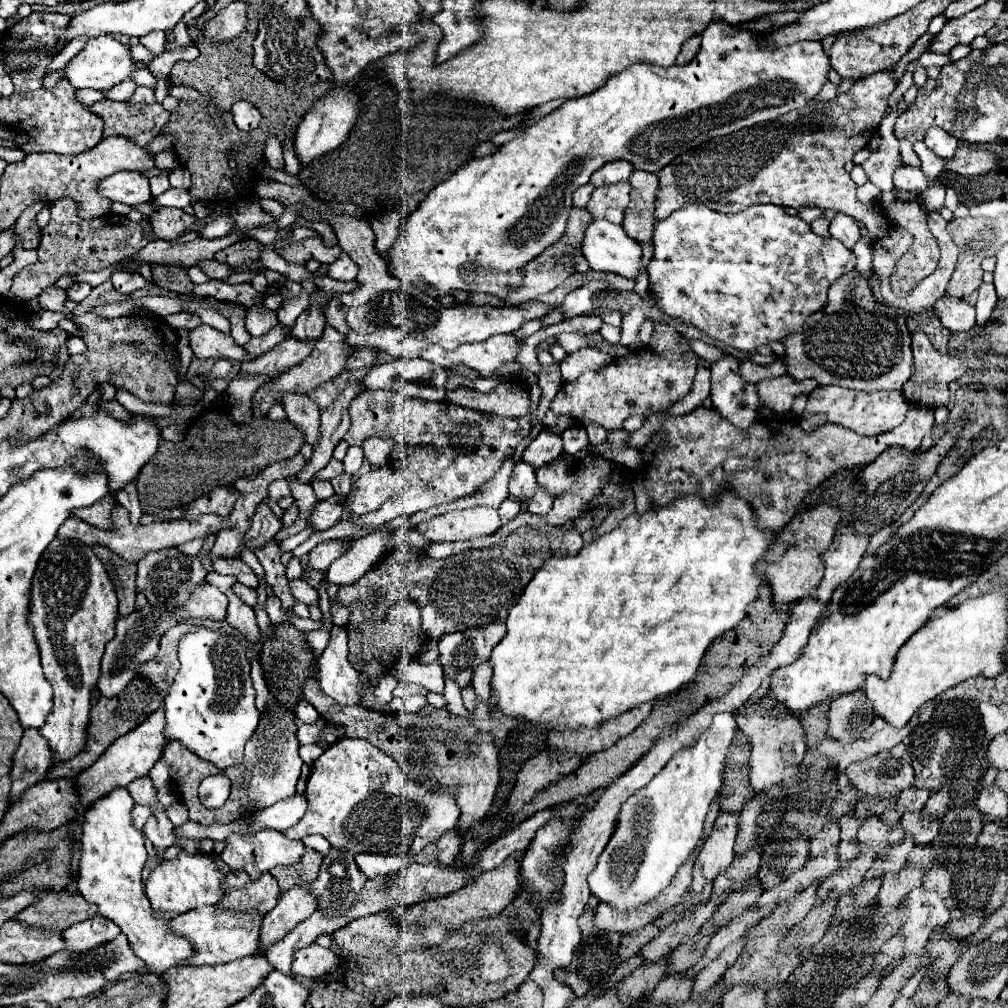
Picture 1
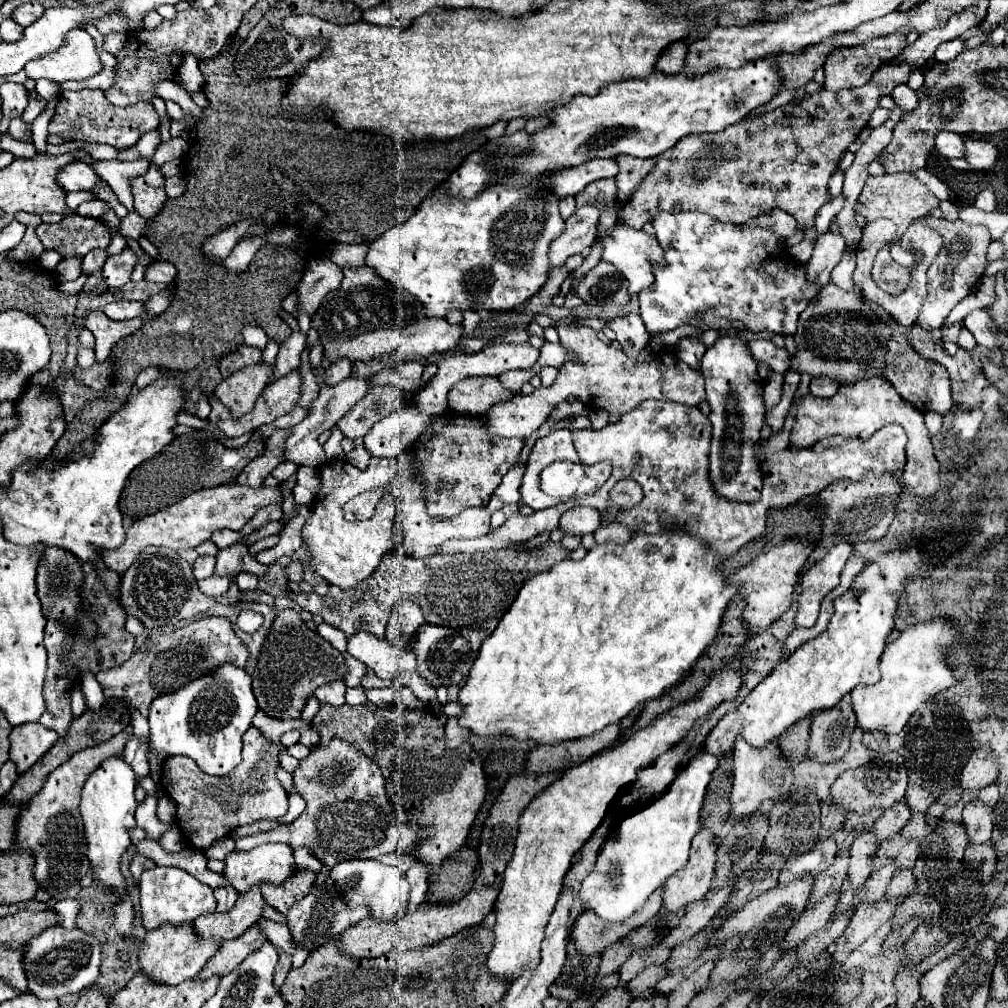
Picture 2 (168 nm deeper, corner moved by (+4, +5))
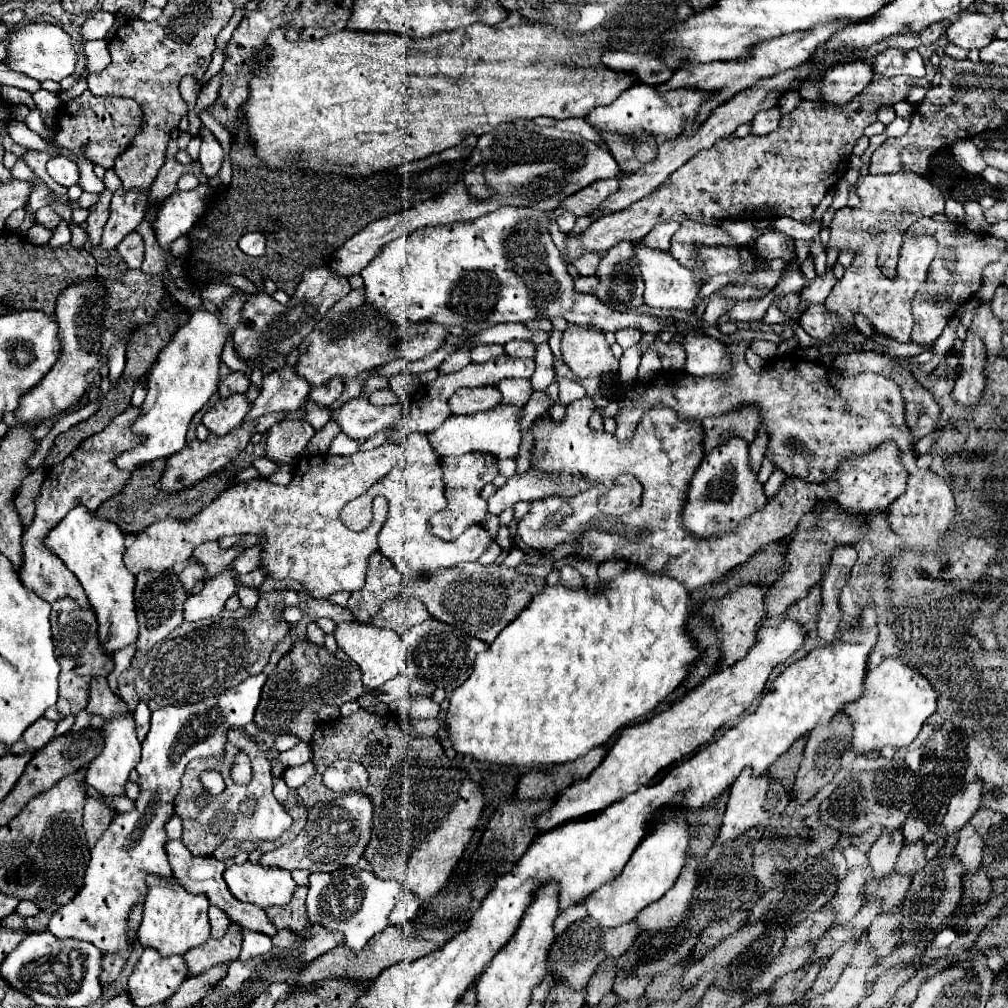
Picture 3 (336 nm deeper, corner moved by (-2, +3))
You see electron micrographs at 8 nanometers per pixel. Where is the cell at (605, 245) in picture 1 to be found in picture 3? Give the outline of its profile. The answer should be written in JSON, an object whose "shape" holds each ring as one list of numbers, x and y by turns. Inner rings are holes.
{"shape":[[644,241,634,245,634,253,638,259,638,269,640,275,644,279,646,291,644,291,644,301,650,307,658,307,658,309,680,309,680,311,690,311,698,307,698,291,702,287,702,281,694,281,694,275,690,273,690,269,682,267,670,251,658,251,658,249,650,249]]}

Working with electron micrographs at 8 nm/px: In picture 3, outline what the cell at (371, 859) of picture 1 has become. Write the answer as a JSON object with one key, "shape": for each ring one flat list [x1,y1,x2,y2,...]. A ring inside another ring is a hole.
{"shape":[[342,867,334,873,312,873,308,891,308,921,322,923,330,931,344,933,344,945,352,951,360,951,376,933,388,927,388,917,400,897,404,895,402,885,394,879,380,879,372,871,362,867]]}

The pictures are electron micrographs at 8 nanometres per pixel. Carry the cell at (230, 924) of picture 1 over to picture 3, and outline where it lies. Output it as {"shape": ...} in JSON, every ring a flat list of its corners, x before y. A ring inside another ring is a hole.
{"shape":[[146,947,128,979,128,993,138,1007,150,1007,172,997,190,977,184,955,162,957,156,949]]}

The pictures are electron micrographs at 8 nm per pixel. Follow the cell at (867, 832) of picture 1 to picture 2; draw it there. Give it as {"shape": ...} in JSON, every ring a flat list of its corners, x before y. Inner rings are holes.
{"shape":[[864,833,858,835,850,847,850,867,848,867,848,881,858,887,856,891,860,891,860,887,866,883,866,879,870,877,872,869,874,869,874,859,876,859,876,839,874,833]]}

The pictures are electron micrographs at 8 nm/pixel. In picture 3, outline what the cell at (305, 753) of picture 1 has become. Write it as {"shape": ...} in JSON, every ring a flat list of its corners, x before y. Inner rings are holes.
{"shape":[[298,743,296,747,292,747,290,751,282,753,280,755,280,761,288,767,294,767,294,765,304,765,312,759,312,747,308,743]]}

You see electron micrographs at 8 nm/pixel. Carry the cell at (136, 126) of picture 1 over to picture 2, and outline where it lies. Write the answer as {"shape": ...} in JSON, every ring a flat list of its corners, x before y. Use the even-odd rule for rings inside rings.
{"shape":[[82,89,82,91,62,91,60,101,56,103,54,117,48,125,50,135,60,135,64,141,94,141,106,143,116,149,132,147,146,131,158,127,158,115,152,103,136,103,128,107,116,107,106,101,100,89]]}

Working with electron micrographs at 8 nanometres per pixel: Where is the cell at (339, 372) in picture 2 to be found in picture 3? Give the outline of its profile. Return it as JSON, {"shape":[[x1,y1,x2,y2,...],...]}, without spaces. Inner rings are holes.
{"shape":[[338,377,338,379,330,379,326,385,320,385,320,387,312,387,308,399,318,403,318,405,324,405,324,407,330,407,344,391,344,381]]}

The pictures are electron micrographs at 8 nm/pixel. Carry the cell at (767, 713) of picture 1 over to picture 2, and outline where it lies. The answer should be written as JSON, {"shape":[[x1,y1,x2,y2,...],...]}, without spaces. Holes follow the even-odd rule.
{"shape":[[742,739,736,741,734,747,734,767,732,767,732,791,730,791,730,817,736,821,752,817,760,805,768,799,778,799,790,791,792,785,792,767,780,759,780,749,776,743,768,743,764,751,752,751,750,745,746,745]]}

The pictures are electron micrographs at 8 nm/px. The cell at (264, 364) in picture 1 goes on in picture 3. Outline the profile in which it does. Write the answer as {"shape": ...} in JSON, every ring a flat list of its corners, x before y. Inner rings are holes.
{"shape":[[230,395,226,399,218,399,202,417,202,423,208,427,210,433,226,435,234,427,238,427,250,411,250,401,246,395]]}

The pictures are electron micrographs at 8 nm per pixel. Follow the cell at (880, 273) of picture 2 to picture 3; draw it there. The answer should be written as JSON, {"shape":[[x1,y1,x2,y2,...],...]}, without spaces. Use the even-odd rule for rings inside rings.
{"shape":[[892,173,892,175,866,175,856,183,856,195,860,203,856,207,844,207,836,211,830,223,830,247,838,251,852,249,860,253,860,245,868,239,868,235,884,233,884,245,878,257,878,267,886,277,896,275,896,263,900,253,902,235,906,229,918,221,920,217,932,217,936,213,944,213,944,195,932,183,928,183,922,175,916,173]]}

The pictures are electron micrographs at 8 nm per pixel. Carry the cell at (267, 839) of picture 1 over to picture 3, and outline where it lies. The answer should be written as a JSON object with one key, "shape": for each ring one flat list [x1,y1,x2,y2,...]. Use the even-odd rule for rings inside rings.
{"shape":[[252,861,228,865,224,881,236,899,254,903,260,909,268,909,270,905,286,905,296,889,290,871,272,869]]}

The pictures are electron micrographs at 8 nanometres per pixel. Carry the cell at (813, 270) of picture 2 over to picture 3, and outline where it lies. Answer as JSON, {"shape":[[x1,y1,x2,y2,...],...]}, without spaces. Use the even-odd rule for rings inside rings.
{"shape":[[828,267,826,273,816,275,816,277,810,281,810,285,806,285,806,287,802,289,802,293,800,293,800,299,802,299,802,303,800,303,800,313,802,313,804,309,808,309,810,305,814,305,814,303,824,303,826,297,830,295,834,283,836,283,836,277,834,277,834,273,832,273,832,267]]}

